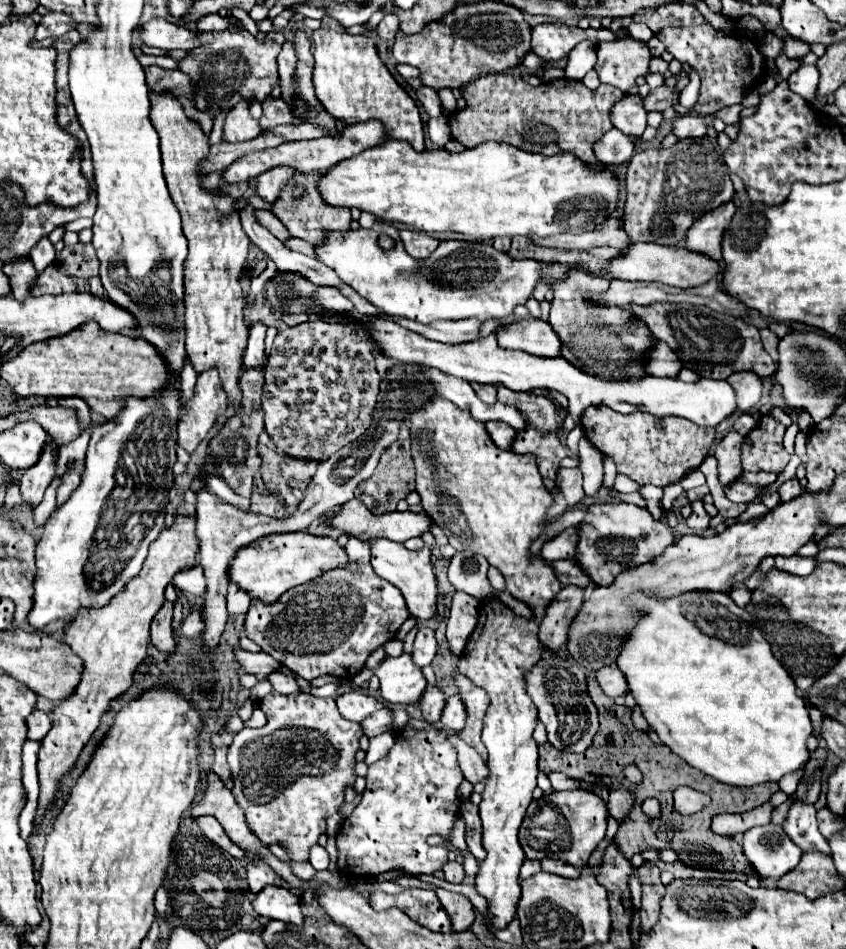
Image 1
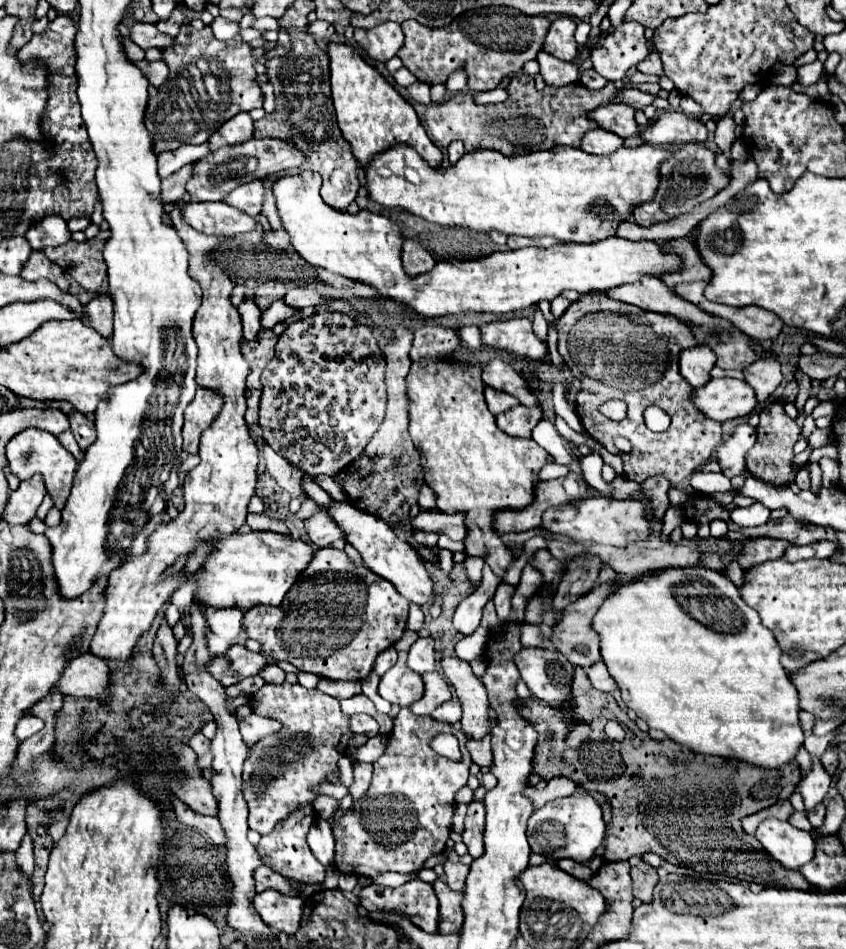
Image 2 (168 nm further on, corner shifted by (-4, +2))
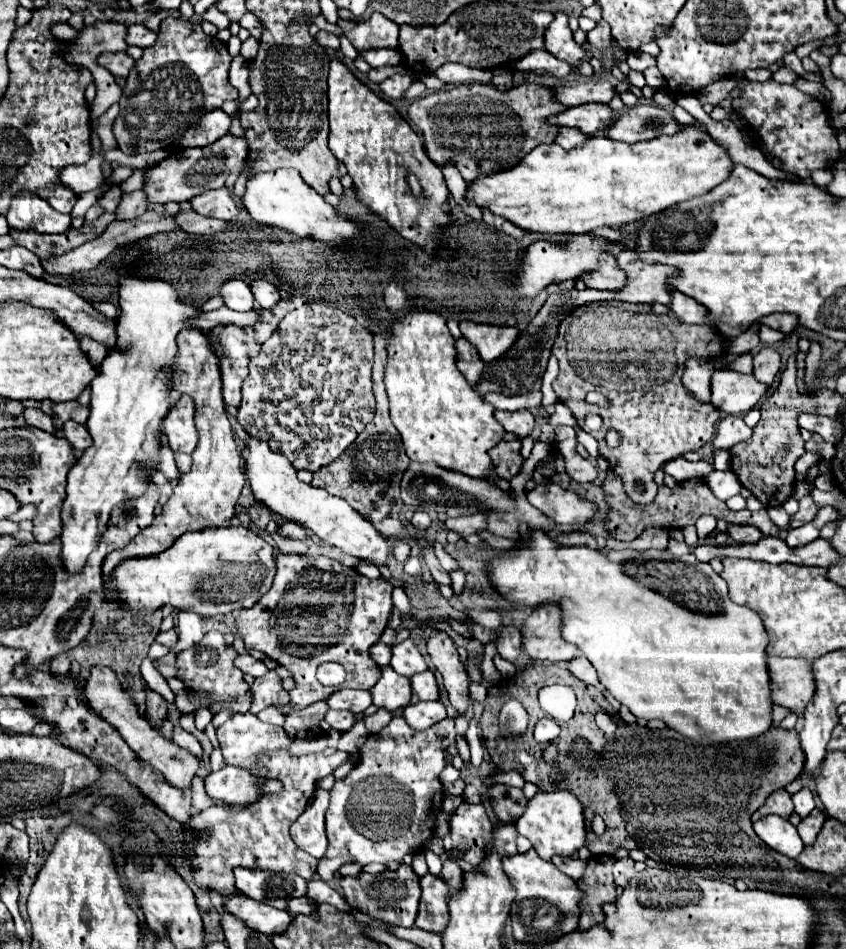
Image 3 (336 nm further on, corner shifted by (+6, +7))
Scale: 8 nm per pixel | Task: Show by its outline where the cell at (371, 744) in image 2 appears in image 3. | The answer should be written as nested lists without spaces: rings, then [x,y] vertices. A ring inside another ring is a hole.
[[[252,713],[230,717],[216,729],[216,735],[226,765],[248,769],[258,779],[278,779],[282,791],[262,795],[260,801],[252,805],[210,805],[192,815],[192,821],[184,827],[184,841],[194,845],[190,863],[196,885],[204,891],[218,891],[222,897],[230,897],[236,893],[232,869],[238,865],[276,873],[296,873],[310,881],[316,873],[318,861],[298,849],[290,837],[290,825],[300,817],[300,813],[304,813],[316,791],[316,783],[328,773],[334,773],[334,769],[348,759],[348,753],[336,751],[330,757],[324,757],[322,753],[294,757],[288,753],[292,739],[284,729],[262,723]]]

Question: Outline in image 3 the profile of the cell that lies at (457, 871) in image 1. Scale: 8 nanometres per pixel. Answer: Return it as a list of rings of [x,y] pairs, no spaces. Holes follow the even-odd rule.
[[[446,861],[442,867],[442,879],[452,887],[452,889],[460,889],[460,881],[464,881],[464,871],[460,869],[460,865],[456,861]]]

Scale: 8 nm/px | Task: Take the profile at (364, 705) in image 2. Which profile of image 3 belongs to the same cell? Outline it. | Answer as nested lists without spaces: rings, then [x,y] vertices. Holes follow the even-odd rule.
[[[340,689],[340,691],[332,693],[326,703],[330,705],[330,709],[346,709],[346,711],[360,715],[372,705],[372,697],[370,697],[370,691]]]

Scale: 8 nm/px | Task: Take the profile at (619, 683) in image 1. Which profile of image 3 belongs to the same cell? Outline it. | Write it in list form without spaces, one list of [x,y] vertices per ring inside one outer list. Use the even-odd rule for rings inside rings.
[[[580,655],[580,657],[572,659],[572,661],[568,663],[568,671],[570,671],[574,677],[578,677],[580,681],[588,683],[588,685],[598,685],[596,669],[592,667],[592,663],[588,663],[588,661],[586,661],[586,657],[584,657],[584,655]]]

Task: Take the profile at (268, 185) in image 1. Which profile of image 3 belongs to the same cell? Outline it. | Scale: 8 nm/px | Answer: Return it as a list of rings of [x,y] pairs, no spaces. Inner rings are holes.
[[[226,187],[202,193],[200,197],[192,197],[190,201],[192,209],[202,217],[214,217],[222,221],[234,221],[238,215],[238,207],[230,197],[230,191]]]

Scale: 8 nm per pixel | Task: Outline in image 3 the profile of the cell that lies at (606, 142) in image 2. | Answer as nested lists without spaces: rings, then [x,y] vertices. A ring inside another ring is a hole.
[[[562,127],[560,133],[556,135],[556,143],[558,143],[560,147],[564,147],[566,151],[568,151],[568,149],[574,149],[576,145],[584,143],[586,139],[588,139],[588,135],[580,133],[578,129],[568,129],[568,127]]]

